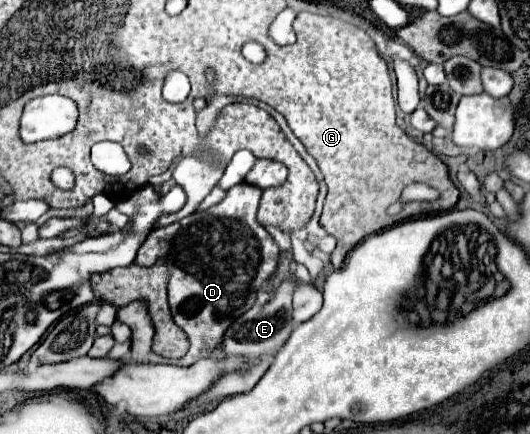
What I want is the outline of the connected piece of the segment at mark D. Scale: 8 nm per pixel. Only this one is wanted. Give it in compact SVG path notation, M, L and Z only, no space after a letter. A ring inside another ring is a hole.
M238 184L226 192L226 198L192 216L174 222L164 228L152 230L138 250L134 264L152 266L158 258L164 258L170 268L168 296L174 322L190 338L190 350L180 360L164 360L152 352L154 326L148 308L142 300L130 302L118 308L118 320L132 330L132 360L148 364L176 364L192 366L200 358L220 358L220 338L224 330L244 314L256 302L256 290L266 282L278 266L278 244L256 220L256 206L262 190L258 186Z

